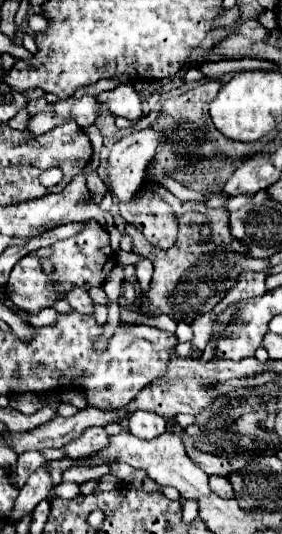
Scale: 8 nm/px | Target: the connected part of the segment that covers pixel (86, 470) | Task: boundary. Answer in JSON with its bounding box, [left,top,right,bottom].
[63,464,110,484]

